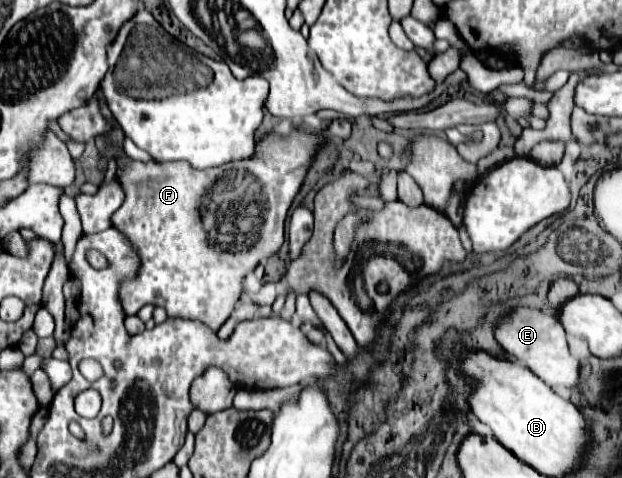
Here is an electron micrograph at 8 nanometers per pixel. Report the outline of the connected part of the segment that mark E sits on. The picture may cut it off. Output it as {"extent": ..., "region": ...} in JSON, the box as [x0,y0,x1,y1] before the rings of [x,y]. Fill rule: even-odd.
{"extent":[496,308,580,388],"region":[[[518,308],[512,320],[504,320],[496,328],[496,340],[504,350],[518,356],[538,378],[552,388],[576,388],[580,386],[580,362],[568,352],[566,332],[550,312],[538,312],[530,308]]]}

